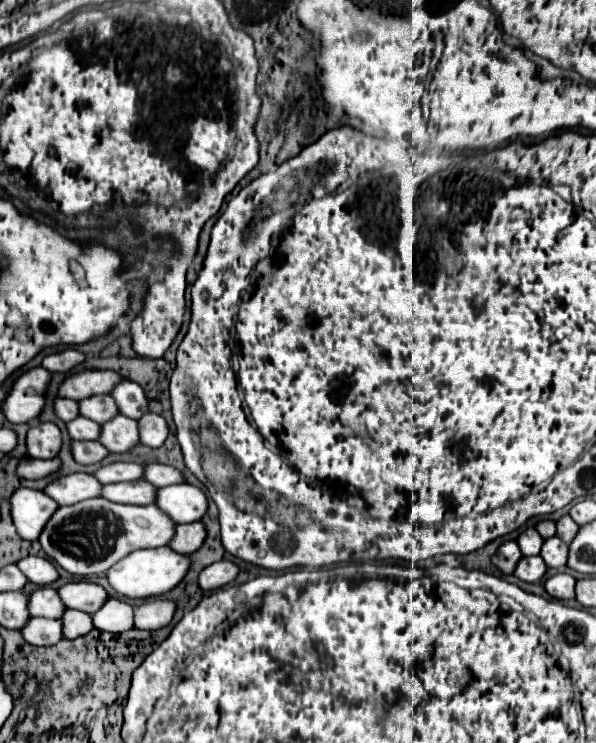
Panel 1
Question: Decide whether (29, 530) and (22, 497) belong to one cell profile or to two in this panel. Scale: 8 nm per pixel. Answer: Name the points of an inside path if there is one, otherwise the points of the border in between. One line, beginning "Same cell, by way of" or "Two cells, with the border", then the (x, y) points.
Same cell, by way of (23, 515)

